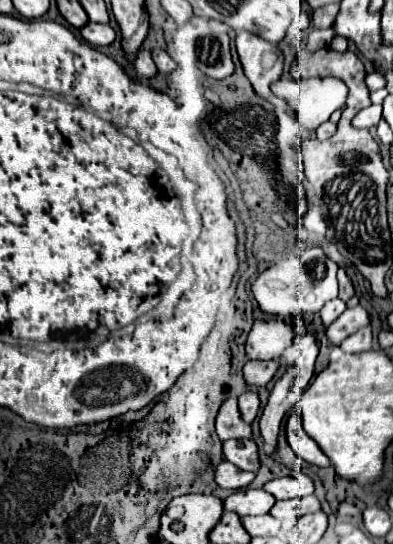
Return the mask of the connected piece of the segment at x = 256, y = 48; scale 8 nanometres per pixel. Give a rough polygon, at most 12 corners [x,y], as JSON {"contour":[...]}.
{"contour":[[237,32],[245,76],[261,98],[287,106],[271,92],[285,58],[257,34]]}

